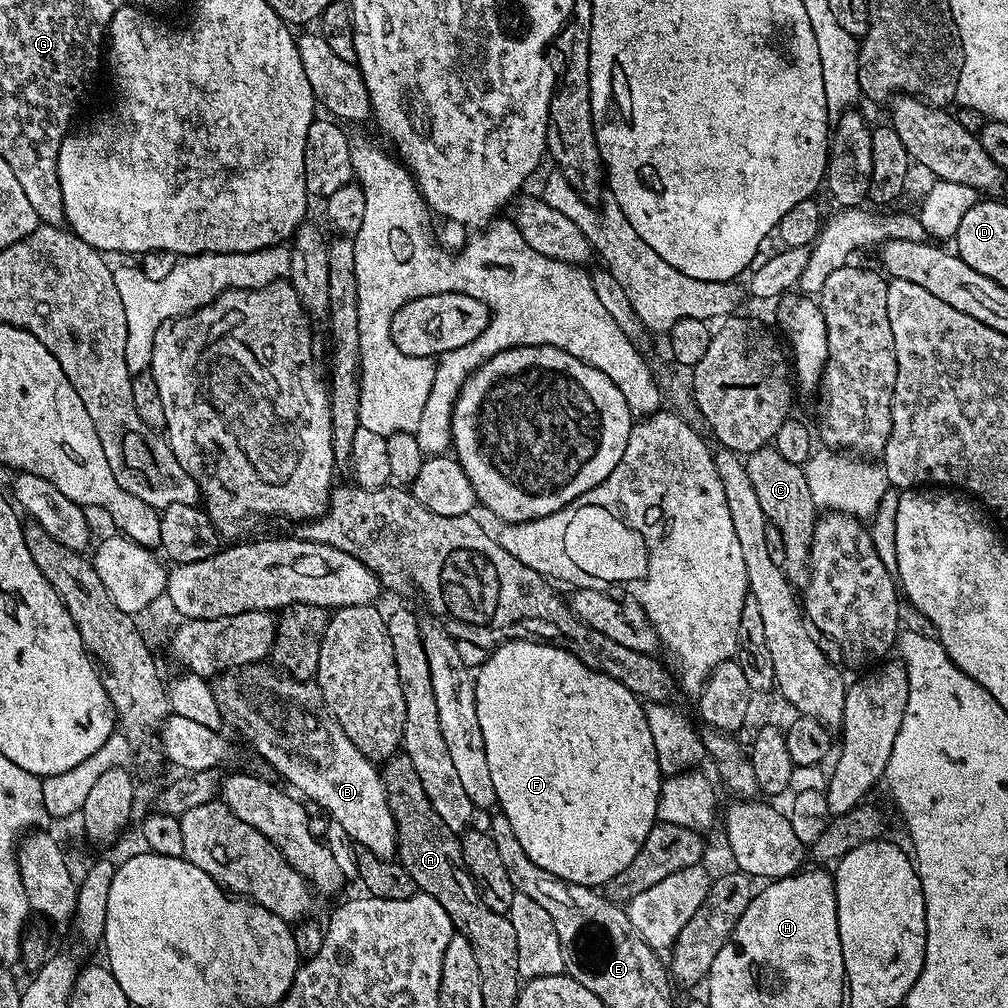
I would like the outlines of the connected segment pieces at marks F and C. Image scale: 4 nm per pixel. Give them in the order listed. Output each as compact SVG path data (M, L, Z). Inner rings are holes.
M507 640L504 644L497 644L495 648L487 653L487 656L488 661L481 666L480 672L478 668L474 676L476 682L476 709L478 710L478 726L482 726L482 742L486 746L486 763L490 766L490 779L494 782L494 794L498 801L499 811L506 818L510 818L510 826L514 826L514 838L518 838L518 842L522 842L522 850L526 850L530 862L542 866L542 870L562 878L567 884L585 884L587 888L595 889L607 886L614 878L614 874L618 874L622 870L626 870L626 866L630 866L634 854L638 854L642 842L646 842L646 834L650 834L650 830L658 822L656 811L658 810L662 777L660 775L660 767L658 766L658 754L654 750L654 738L650 735L650 722L648 721L645 705L639 696L636 696L630 690L626 690L626 686L622 686L622 682L618 682L598 670L590 670L590 666L578 662L578 658L574 658L574 654L570 654L564 648L559 648L557 644L546 644L538 640Z
M769 446L747 453L744 460L744 469L746 474L750 474L750 483L753 484L754 490L758 494L758 502L762 505L762 510L766 514L769 525L776 528L778 534L782 534L782 543L786 549L786 562L783 570L787 574L789 582L793 584L793 587L803 587L806 581L808 545L812 543L812 527L816 525L818 515L814 498L810 498L810 486L806 486L806 474L803 467L782 458L782 454L778 454L778 450L774 446Z

